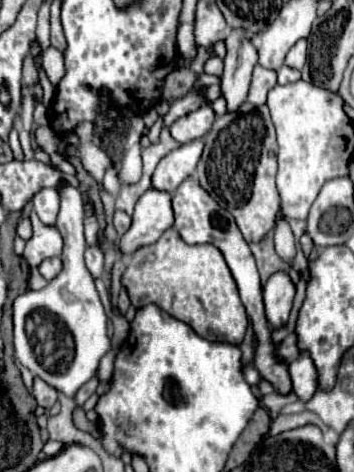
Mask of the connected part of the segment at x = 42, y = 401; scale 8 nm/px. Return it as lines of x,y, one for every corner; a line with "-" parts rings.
39,377
33,379
33,395
35,395
37,405
41,405
41,407
45,407
45,409
49,409
49,407
57,401
57,391
55,391
53,387
49,387
49,385
47,385
43,379
39,379

